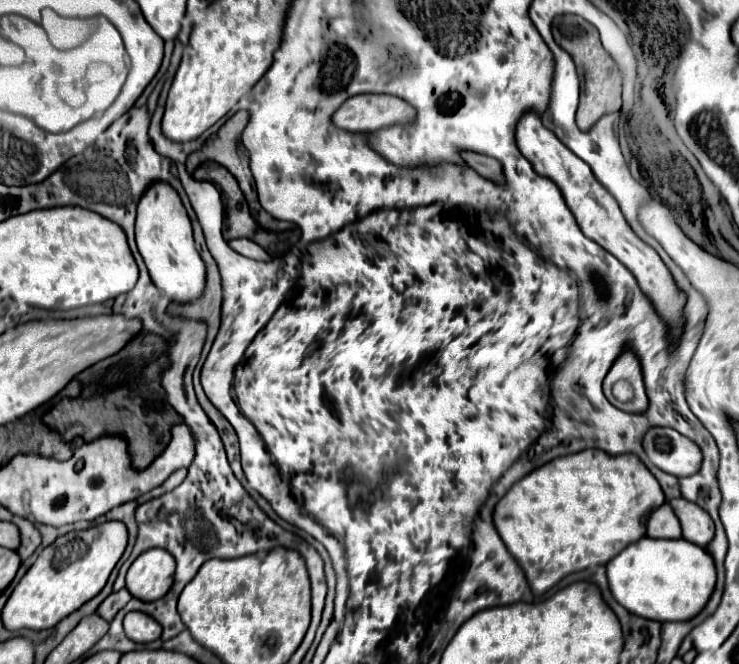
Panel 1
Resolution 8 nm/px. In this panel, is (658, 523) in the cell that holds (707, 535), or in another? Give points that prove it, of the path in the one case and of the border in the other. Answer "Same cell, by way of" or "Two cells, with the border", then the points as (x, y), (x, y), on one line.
Two cells, with the border (668, 502), (677, 518), (679, 518), (682, 537)

